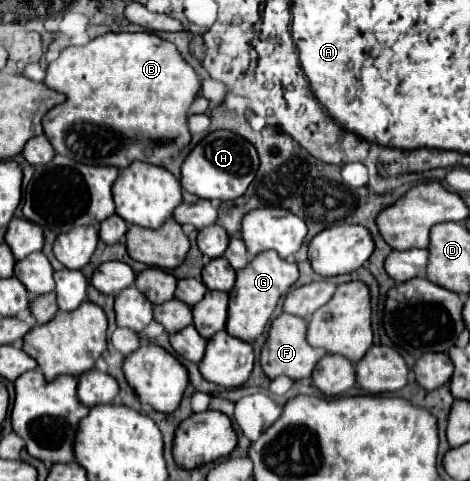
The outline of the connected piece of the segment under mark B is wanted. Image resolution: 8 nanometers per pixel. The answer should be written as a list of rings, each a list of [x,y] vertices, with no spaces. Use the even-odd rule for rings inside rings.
[[[105,33],[83,47],[67,47],[49,63],[43,81],[49,89],[63,93],[65,103],[53,107],[43,119],[43,133],[59,155],[71,157],[85,165],[127,167],[131,161],[147,161],[161,165],[163,159],[181,151],[189,141],[187,111],[195,101],[201,79],[183,59],[177,47],[153,33]]]

